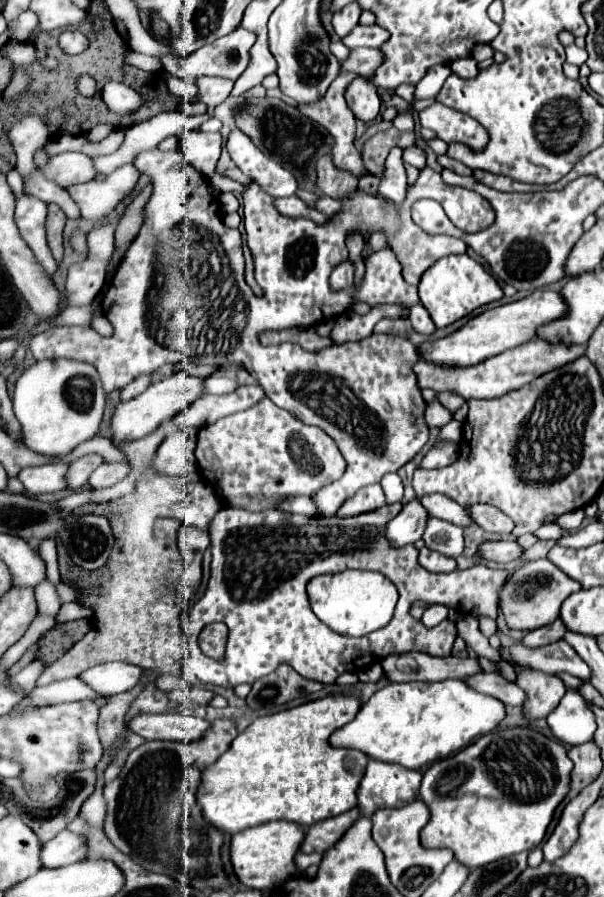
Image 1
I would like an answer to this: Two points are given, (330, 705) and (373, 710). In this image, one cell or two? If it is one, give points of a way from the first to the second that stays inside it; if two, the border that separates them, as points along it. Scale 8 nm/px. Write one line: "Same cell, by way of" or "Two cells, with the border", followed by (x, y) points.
Two cells, with the border (362, 704), (355, 719), (335, 730), (331, 734), (329, 742), (331, 746), (337, 748), (360, 750), (367, 754), (367, 756), (370, 756), (370, 759)

